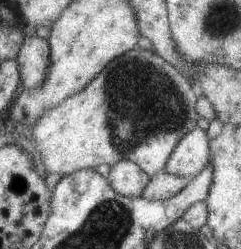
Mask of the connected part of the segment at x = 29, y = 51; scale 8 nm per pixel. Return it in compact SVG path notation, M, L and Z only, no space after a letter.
M23 36L22 46L18 50L16 62L20 84L26 90L40 86L48 74L50 66L50 46L47 40L38 36Z

